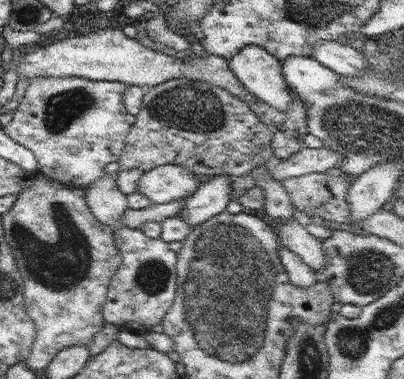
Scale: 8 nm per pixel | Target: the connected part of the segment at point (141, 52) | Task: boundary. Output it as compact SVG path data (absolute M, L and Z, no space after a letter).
M111 25L104 29L90 32L88 34L77 34L74 37L67 37L61 40L50 40L41 44L41 49L33 53L26 54L19 62L17 70L18 76L35 77L85 77L93 81L119 81L128 86L156 87L159 83L164 83L169 79L197 79L207 81L212 85L217 85L222 89L227 89L236 97L239 97L249 108L259 117L262 123L267 126L283 129L284 132L295 135L307 135L307 117L305 106L300 98L293 94L292 105L286 113L277 112L277 109L266 105L258 98L255 98L239 81L235 78L229 65L229 61L223 57L209 54L209 57L197 58L192 55L186 61L182 61L169 55L158 53L148 49L137 39L129 38L122 30L122 27Z

